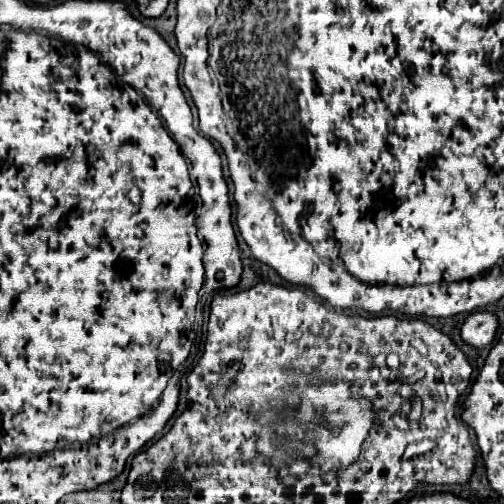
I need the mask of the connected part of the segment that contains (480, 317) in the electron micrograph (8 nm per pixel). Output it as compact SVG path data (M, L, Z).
M474 311L462 325L462 339L470 347L486 347L494 341L498 331L498 317L488 311Z

